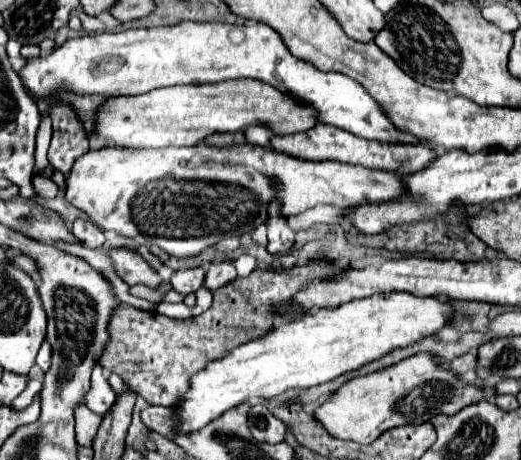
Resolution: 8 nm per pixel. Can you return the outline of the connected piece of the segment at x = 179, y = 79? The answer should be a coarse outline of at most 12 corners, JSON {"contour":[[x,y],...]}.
{"contour":[[182,21],[26,59],[32,97],[258,79],[364,139],[398,131],[360,83],[266,23]]}

